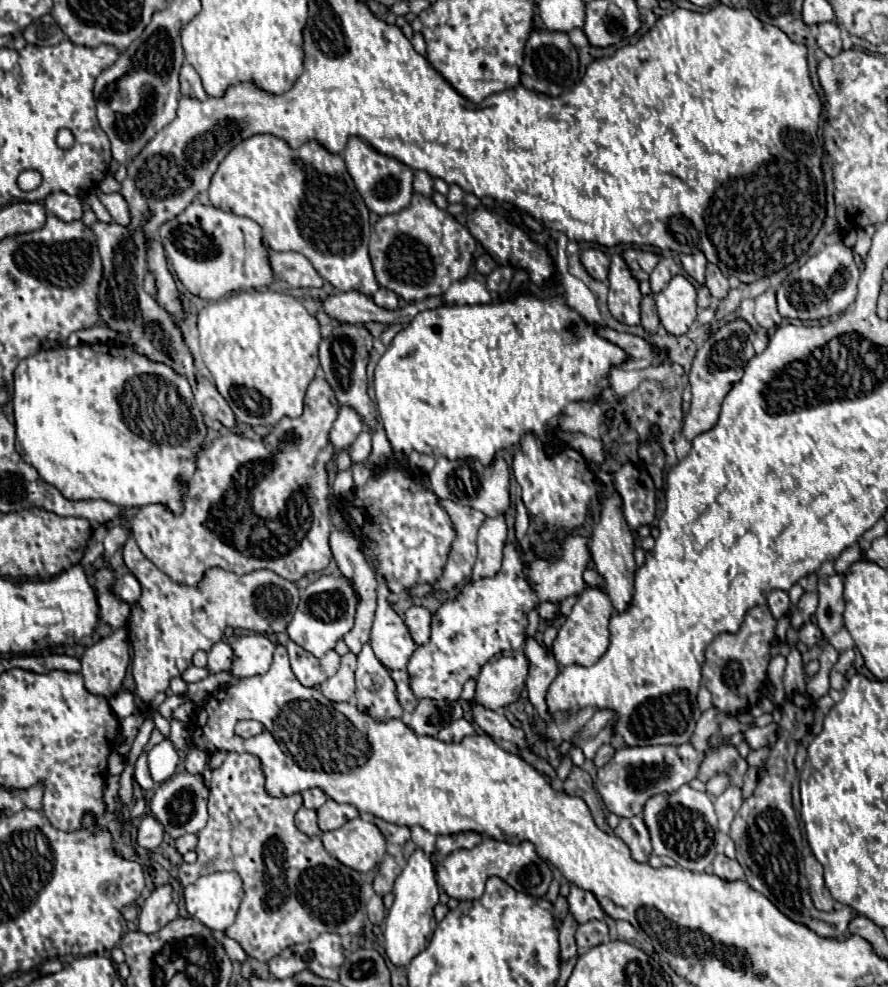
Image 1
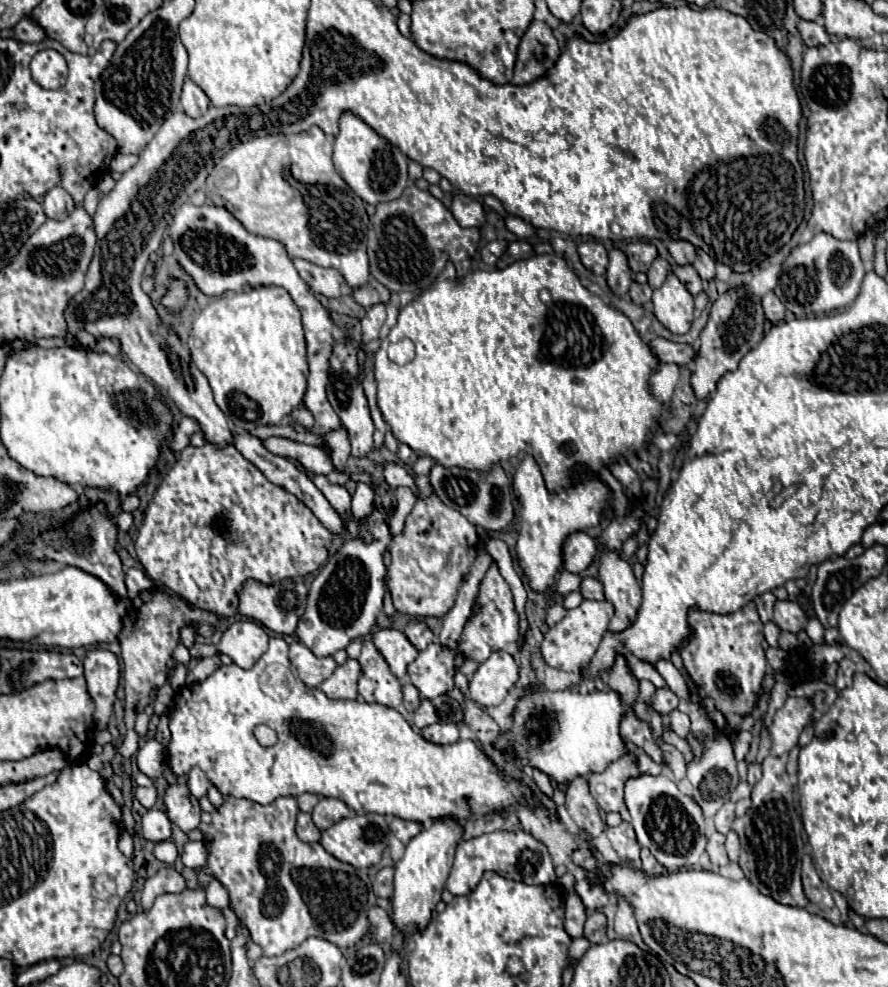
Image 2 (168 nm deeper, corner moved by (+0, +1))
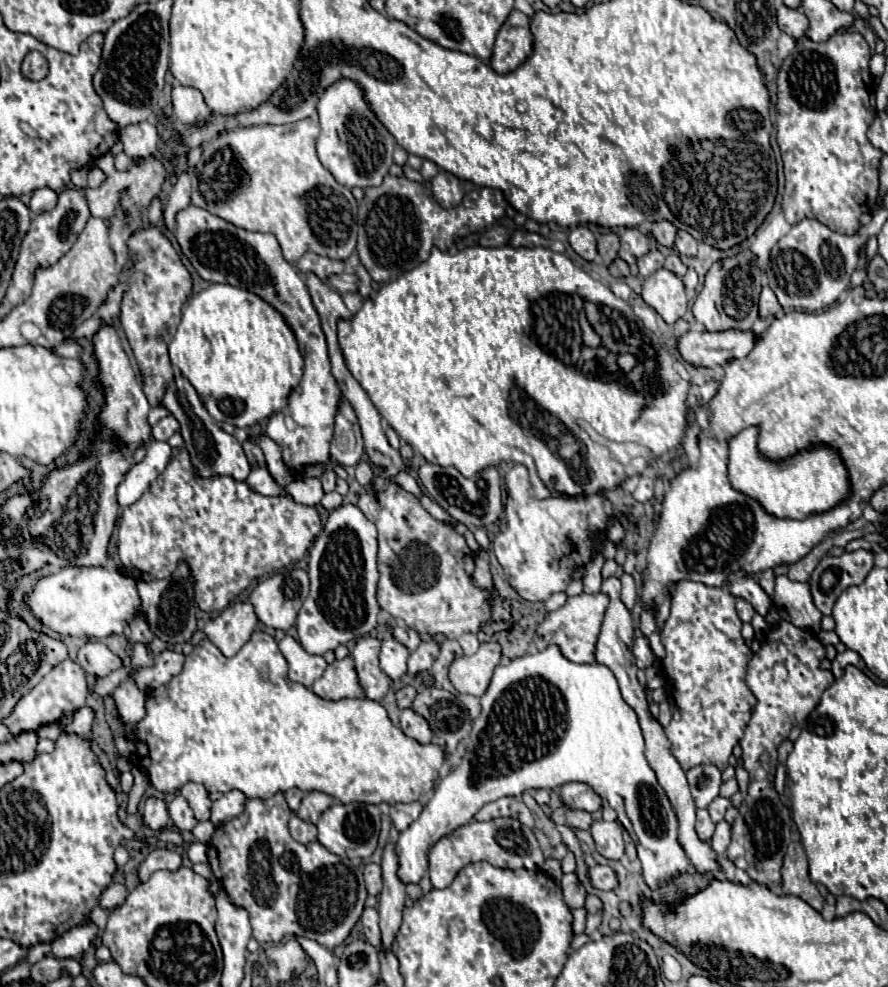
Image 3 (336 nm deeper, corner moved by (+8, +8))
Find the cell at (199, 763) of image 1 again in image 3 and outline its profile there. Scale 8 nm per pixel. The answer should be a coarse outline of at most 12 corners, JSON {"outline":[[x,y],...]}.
{"outline":[[187,782],[181,796],[199,822],[209,820],[211,800],[203,784]]}

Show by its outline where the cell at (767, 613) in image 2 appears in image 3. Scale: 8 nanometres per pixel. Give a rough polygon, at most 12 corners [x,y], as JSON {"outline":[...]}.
{"outline":[[737,600],[737,614],[743,622],[751,622],[755,608],[747,600]]}

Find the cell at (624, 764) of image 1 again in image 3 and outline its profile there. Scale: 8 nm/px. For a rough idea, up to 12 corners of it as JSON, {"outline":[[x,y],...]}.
{"outline":[[565,784],[563,804],[595,812],[603,798],[589,784]]}

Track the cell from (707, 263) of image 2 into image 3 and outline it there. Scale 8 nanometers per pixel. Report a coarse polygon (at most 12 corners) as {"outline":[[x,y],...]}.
{"outline":[[677,234],[675,248],[683,256],[697,256],[697,240]]}

